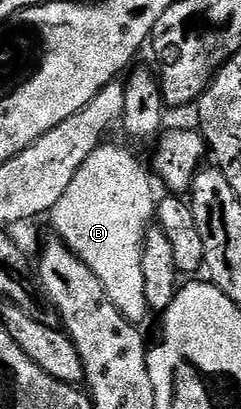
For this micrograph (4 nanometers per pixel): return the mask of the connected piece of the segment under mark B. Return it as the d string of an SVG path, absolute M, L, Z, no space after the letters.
M101 143L78 166L74 182L66 186L66 194L52 207L50 219L64 244L98 274L110 302L131 324L140 326L150 316L142 260L148 219L157 215L158 195L152 189L153 177L145 161L143 164L128 148L108 143Z

